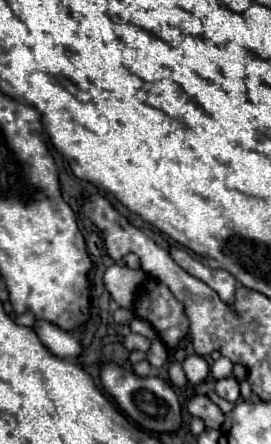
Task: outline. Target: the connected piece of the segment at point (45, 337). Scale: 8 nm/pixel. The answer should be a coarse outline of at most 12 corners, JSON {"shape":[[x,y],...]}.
{"shape":[[35,321],[35,333],[57,357],[79,357],[83,347],[73,337],[51,325]]}

